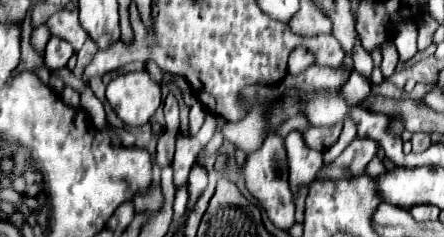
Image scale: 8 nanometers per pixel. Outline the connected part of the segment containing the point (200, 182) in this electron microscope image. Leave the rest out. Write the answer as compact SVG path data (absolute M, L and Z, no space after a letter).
M196 164L196 166L190 170L190 180L188 180L188 184L190 184L190 200L188 200L188 206L194 208L200 192L202 192L202 190L206 188L206 184L208 184L208 174L206 174L206 170L204 170L200 164Z

